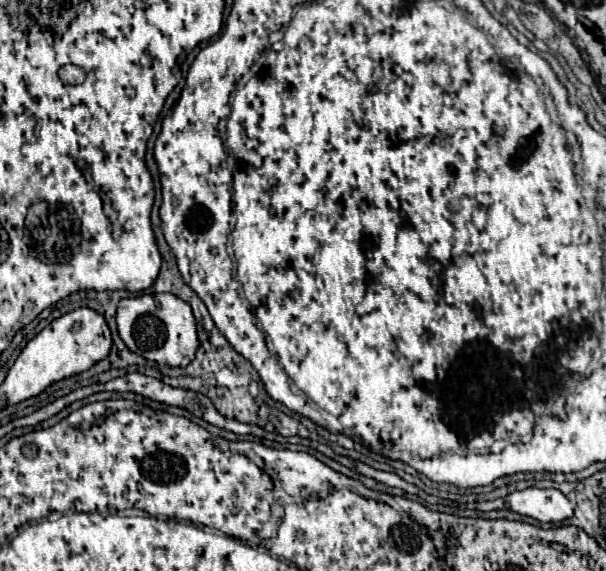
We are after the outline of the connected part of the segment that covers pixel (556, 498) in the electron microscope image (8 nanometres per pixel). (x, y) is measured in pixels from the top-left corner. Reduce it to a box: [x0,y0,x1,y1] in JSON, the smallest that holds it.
[477,488,573,522]

